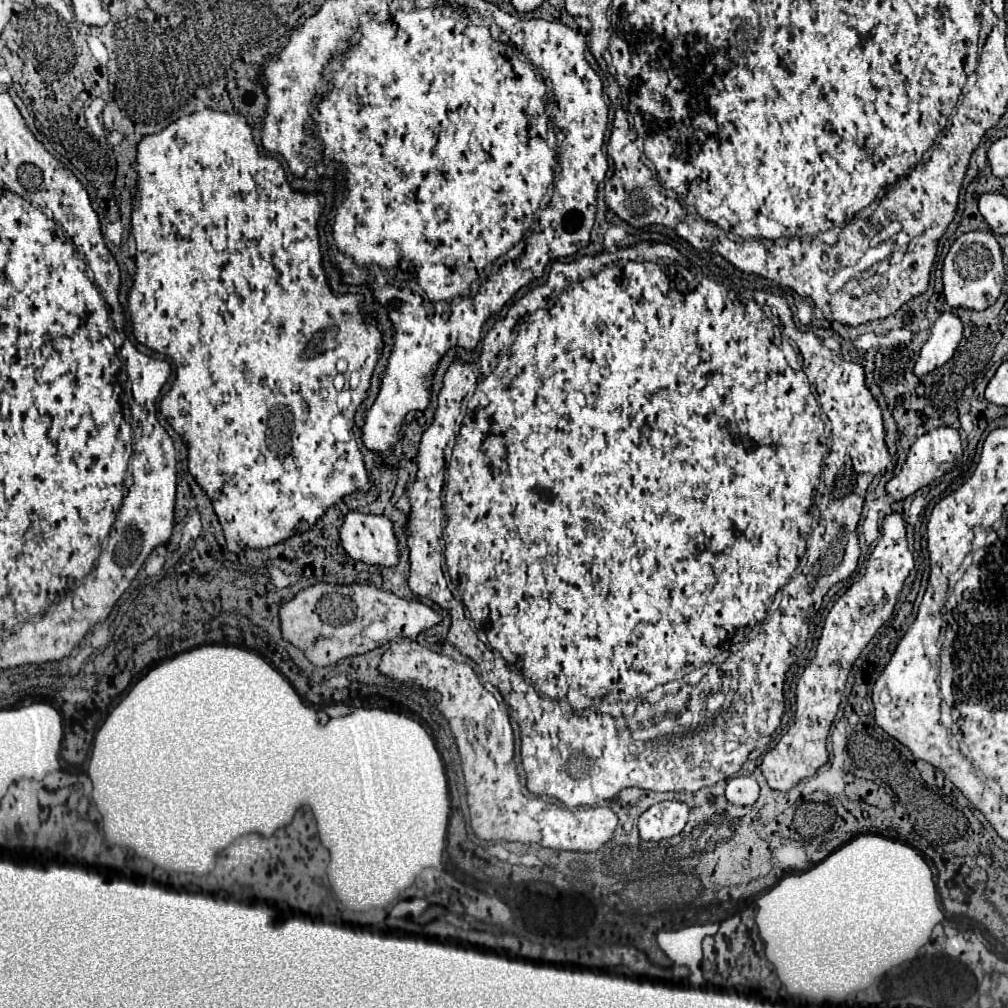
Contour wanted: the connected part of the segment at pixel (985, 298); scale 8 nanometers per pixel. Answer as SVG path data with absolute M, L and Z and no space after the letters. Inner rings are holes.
M968 232L954 240L950 252L944 258L942 282L944 282L944 298L952 308L970 308L970 310L986 310L996 302L1004 284L1004 262L1002 250L992 232Z

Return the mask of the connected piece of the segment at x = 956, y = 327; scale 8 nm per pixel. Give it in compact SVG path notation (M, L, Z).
M952 312L940 314L940 318L932 326L930 338L922 346L920 358L914 366L914 374L922 376L922 374L932 372L934 368L946 364L954 356L954 350L956 350L958 342L962 340L962 332L964 332L962 320L956 314L952 314Z

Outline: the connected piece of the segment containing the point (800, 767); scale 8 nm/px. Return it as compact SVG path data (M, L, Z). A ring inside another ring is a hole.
M892 512L882 522L882 538L866 562L866 574L858 582L854 582L828 612L816 656L804 668L796 686L794 724L762 760L762 774L768 780L770 788L790 790L802 778L812 776L828 760L826 736L838 712L848 672L866 644L874 638L878 628L892 616L896 598L912 568L914 558L906 544L904 518L900 512Z

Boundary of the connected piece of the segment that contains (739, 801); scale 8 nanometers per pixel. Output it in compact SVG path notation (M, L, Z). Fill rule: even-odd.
M736 776L728 780L726 798L736 806L750 806L758 800L758 782L752 776Z

